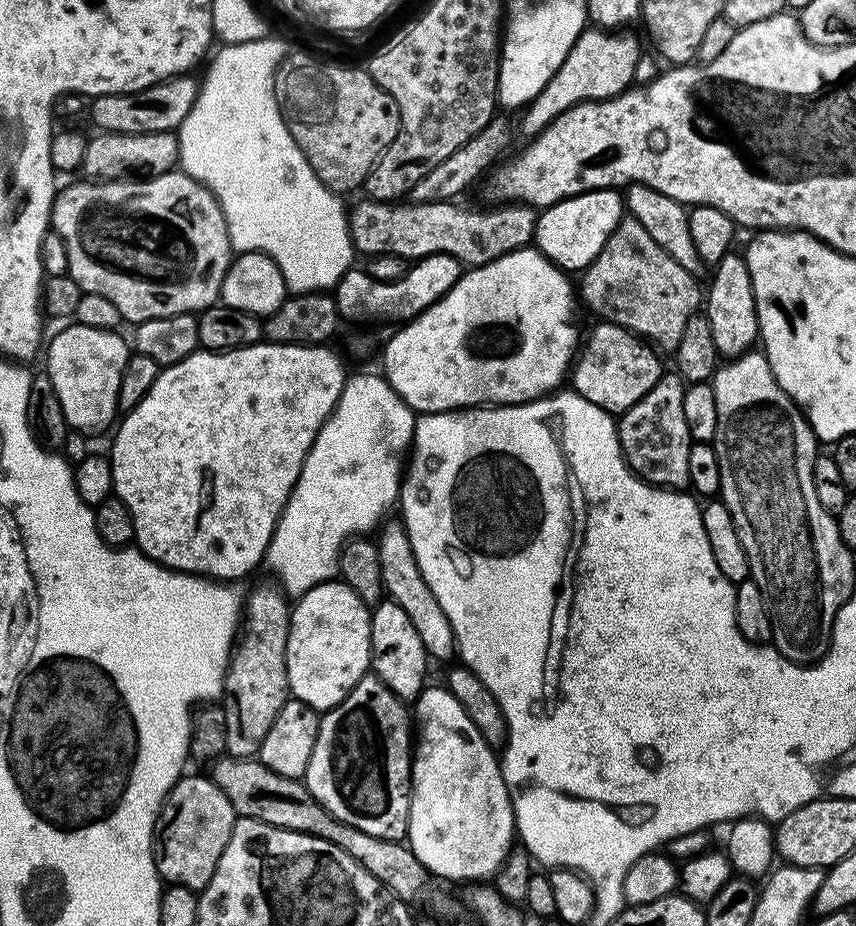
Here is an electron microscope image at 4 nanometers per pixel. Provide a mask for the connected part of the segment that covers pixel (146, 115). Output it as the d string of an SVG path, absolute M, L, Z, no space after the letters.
M181 74L170 80L161 80L137 92L101 92L90 104L92 120L100 132L118 134L150 134L151 132L175 133L180 123L190 114L196 101L198 80L195 75Z

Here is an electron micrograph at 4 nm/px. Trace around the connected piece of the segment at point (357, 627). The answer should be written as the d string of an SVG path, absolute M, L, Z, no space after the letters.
M333 578L327 584L314 586L295 601L291 609L290 630L286 642L286 670L288 690L295 699L306 702L317 710L332 710L347 698L348 692L363 679L372 662L370 646L370 622L372 614L369 605L354 590L339 579Z

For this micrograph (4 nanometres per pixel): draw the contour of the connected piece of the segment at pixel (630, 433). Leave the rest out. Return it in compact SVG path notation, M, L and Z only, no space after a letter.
M665 374L637 404L627 408L618 420L624 461L641 480L658 488L684 490L689 487L690 470L686 462L690 459L694 441L686 426L686 413L682 411L685 387L685 381L679 375Z

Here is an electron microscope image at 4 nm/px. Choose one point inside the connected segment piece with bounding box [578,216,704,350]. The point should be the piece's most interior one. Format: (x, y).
(633, 282)

